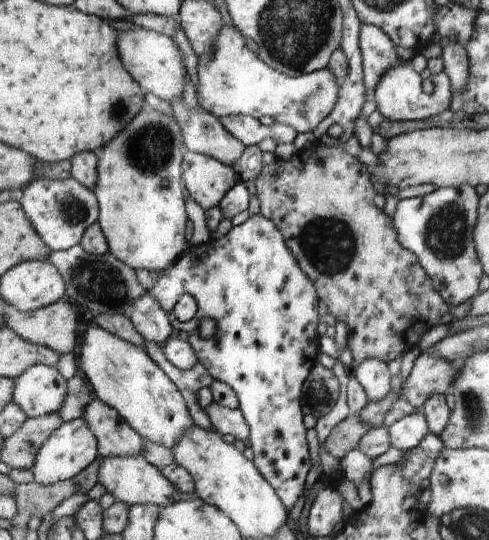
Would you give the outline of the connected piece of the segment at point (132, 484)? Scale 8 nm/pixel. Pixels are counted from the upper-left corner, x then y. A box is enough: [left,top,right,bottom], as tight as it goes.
[98,456,176,510]

